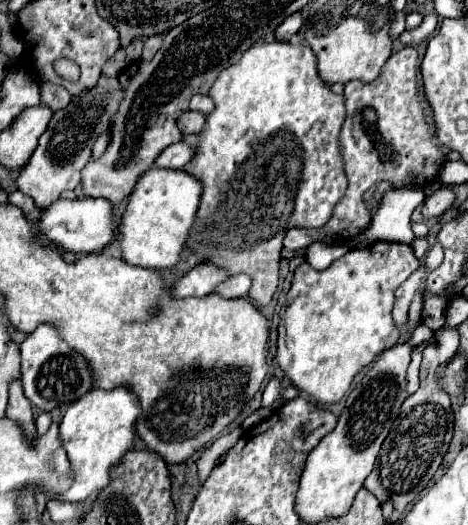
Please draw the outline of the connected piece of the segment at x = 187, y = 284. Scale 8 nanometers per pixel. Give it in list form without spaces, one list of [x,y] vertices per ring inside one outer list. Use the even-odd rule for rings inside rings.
[[[200,263],[172,285],[170,295],[174,295],[174,297],[178,295],[178,299],[182,299],[182,297],[204,297],[204,295],[212,293],[214,287],[226,279],[228,279],[228,275],[224,269]]]

